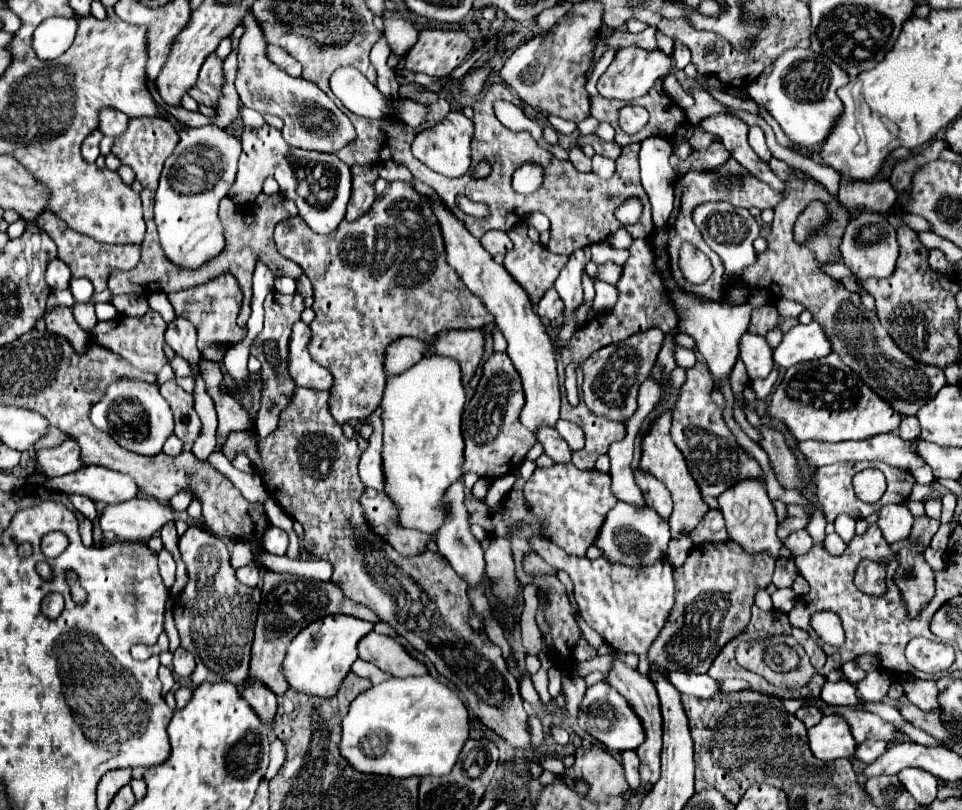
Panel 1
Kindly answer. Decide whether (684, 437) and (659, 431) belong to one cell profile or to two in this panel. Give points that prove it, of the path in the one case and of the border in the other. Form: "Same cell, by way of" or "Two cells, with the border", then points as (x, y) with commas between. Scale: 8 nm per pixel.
Two cells, with the border (672, 413), (671, 437), (675, 445), (681, 450), (682, 456), (685, 456), (690, 474), (697, 482), (703, 497)

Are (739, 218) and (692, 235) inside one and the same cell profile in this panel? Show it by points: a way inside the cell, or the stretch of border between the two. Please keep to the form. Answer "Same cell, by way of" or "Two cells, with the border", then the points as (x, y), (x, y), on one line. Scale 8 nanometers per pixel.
Two cells, with the border (698, 228), (693, 221), (692, 214), (693, 209), (701, 203), (727, 202), (735, 207), (749, 210)

